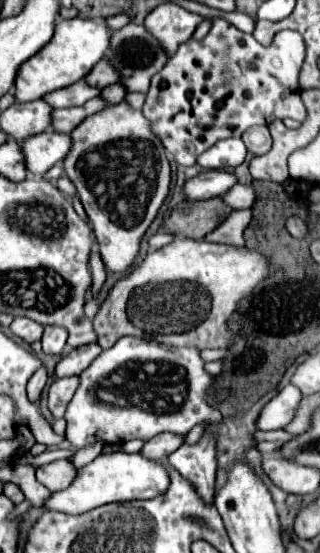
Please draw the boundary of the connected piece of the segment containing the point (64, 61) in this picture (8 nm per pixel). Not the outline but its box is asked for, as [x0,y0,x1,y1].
[16,19,110,101]

